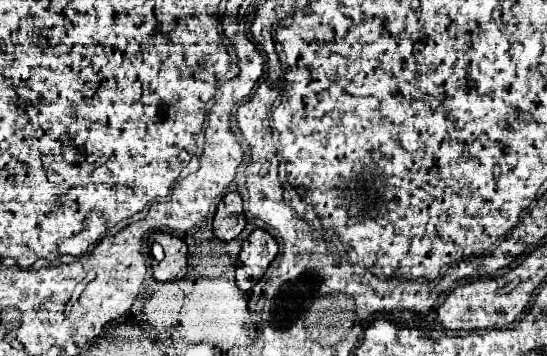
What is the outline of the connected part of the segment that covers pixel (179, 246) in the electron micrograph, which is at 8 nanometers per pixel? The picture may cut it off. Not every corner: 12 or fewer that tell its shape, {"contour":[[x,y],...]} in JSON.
{"contour":[[155,232],[165,258],[153,264],[155,280],[181,280],[187,272],[187,244]]}

